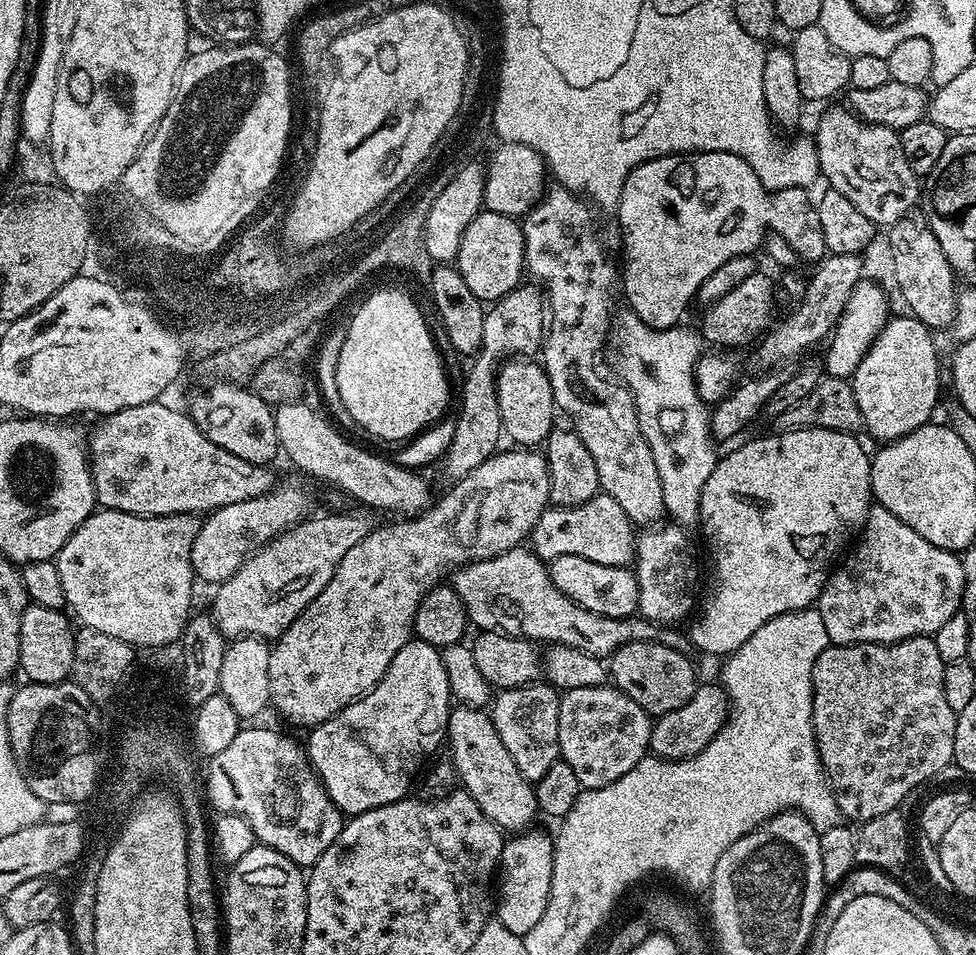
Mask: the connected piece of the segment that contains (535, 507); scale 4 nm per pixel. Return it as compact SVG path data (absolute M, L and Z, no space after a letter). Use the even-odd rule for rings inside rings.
M536 450L504 451L497 451L496 455L491 456L486 462L482 462L482 466L474 466L474 470L470 470L470 474L466 474L461 480L455 481L451 485L452 489L441 500L439 497L429 507L427 512L415 518L397 519L395 521L397 524L388 524L385 528L384 525L377 526L373 532L366 534L366 538L362 538L362 542L358 542L358 546L354 546L344 555L342 562L338 562L336 573L332 575L330 582L326 582L323 590L308 603L306 610L302 610L302 614L298 614L298 618L294 618L294 622L290 627L271 645L270 704L273 709L276 707L286 719L293 720L296 724L308 724L307 726L321 724L332 716L338 715L343 708L350 706L355 700L359 700L361 696L364 696L376 685L382 678L382 674L386 674L386 666L390 666L390 662L394 662L394 654L398 654L398 650L402 650L402 646L406 646L406 642L413 639L418 606L422 602L424 595L431 588L437 587L443 581L440 579L444 575L445 579L449 573L462 567L463 564L473 564L479 560L489 560L506 550L521 547L531 537L532 528L541 514L543 514L544 509L549 507L550 504L548 499L548 495L550 494L548 459Z

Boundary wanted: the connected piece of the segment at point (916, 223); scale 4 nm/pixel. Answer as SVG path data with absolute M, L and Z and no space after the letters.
M909 214L887 229L888 252L892 255L892 276L900 287L900 296L909 313L922 321L930 330L944 328L956 318L958 277L953 272L934 230L922 214Z

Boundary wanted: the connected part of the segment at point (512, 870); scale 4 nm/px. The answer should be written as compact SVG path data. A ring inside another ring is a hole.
M525 830L513 835L500 851L498 895L494 900L494 916L502 922L502 926L506 926L506 930L519 936L534 930L534 925L538 918L542 918L546 902L550 898L554 840L551 835L536 831Z

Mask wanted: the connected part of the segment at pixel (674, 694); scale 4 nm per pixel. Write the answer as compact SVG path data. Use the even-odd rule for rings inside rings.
M657 640L626 642L611 656L606 667L611 683L655 718L670 714L670 710L678 710L678 706L686 706L686 702L694 698L698 686L696 668L682 653L680 648L659 644Z

